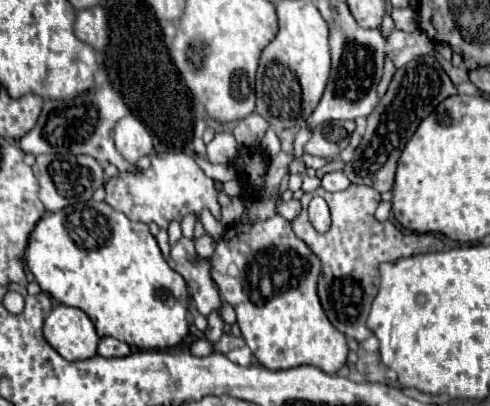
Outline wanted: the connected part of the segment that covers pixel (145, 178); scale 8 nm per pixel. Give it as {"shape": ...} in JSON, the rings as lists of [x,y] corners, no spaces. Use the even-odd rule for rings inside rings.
{"shape":[[[159,153],[151,157],[151,167],[137,173],[119,173],[105,183],[105,203],[125,213],[131,221],[157,223],[161,229],[177,219],[181,221],[187,213],[201,213],[205,207],[219,217],[221,205],[217,203],[217,189],[197,161],[185,153]]]}

